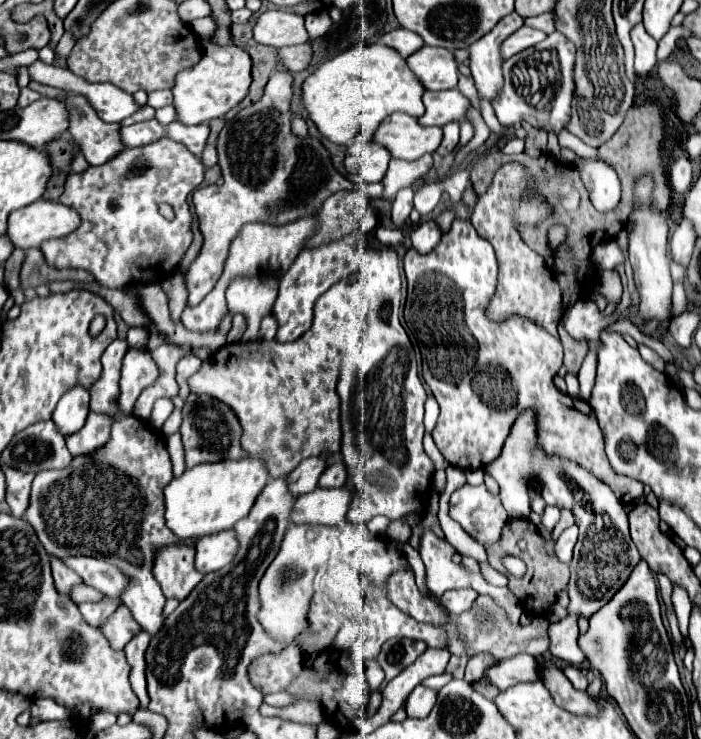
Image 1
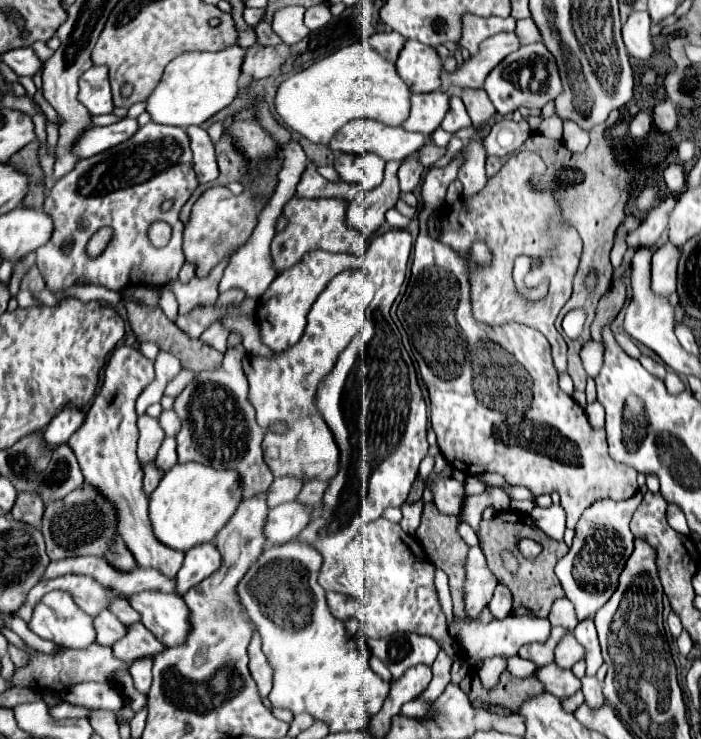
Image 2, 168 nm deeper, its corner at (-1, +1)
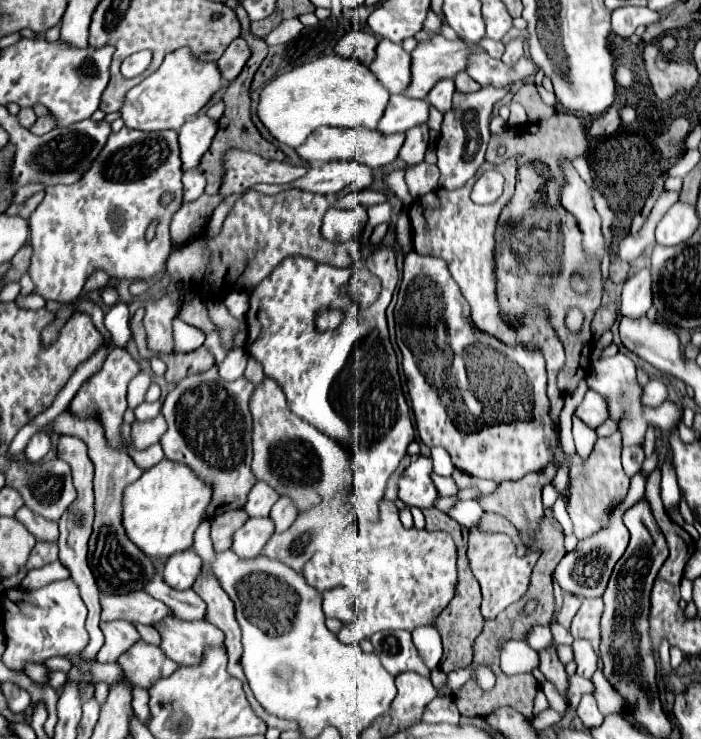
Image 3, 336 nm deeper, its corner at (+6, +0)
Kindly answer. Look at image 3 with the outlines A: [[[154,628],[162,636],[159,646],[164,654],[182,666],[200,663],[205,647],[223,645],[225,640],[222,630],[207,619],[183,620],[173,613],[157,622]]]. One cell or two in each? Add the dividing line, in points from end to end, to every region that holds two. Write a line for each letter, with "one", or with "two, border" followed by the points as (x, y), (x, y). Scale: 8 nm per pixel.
A: one

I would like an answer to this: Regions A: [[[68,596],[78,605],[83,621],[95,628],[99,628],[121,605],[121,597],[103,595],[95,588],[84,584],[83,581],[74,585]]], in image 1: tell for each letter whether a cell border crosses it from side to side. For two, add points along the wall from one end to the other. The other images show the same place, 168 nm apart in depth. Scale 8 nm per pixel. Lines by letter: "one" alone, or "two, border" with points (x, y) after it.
A: two, border (103, 595), (98, 600), (84, 601), (78, 605)

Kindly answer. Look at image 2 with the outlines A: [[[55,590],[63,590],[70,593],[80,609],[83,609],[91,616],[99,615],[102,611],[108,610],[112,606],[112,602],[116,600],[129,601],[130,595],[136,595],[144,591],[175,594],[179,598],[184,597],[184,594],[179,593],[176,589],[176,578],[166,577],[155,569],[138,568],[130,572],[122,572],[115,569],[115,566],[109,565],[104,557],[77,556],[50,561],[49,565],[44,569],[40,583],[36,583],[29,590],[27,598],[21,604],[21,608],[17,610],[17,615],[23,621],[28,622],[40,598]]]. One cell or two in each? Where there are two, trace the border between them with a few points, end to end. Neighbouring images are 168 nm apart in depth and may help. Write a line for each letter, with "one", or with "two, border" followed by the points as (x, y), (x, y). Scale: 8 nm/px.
A: two, border (41, 580), (67, 573), (80, 573), (92, 576), (101, 584), (129, 596)

